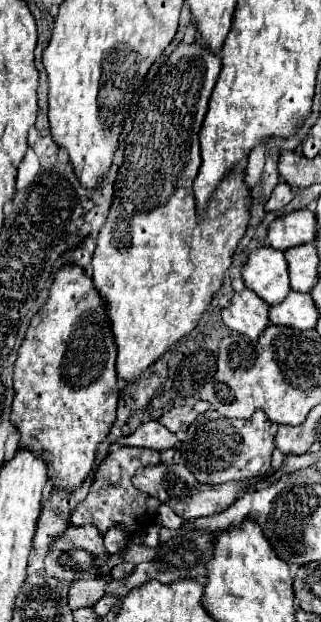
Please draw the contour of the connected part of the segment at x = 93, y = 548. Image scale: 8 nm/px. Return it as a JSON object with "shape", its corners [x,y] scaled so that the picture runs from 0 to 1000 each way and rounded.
{"shape":[[[255,844],[255,847],[212,847],[193,860],[181,860],[156,879],[150,879],[150,895],[137,899],[137,915],[150,928],[168,931],[199,931],[199,934],[231,934],[231,931],[299,931],[305,915],[336,902],[336,892],[318,876],[318,860],[299,847],[287,844]]]}

